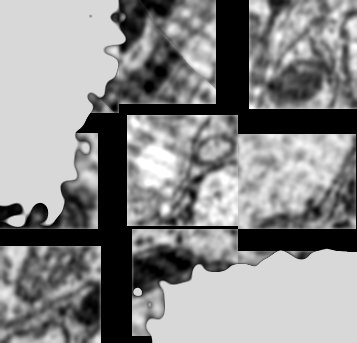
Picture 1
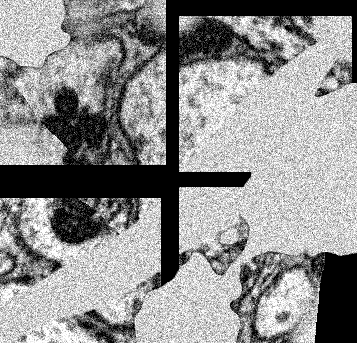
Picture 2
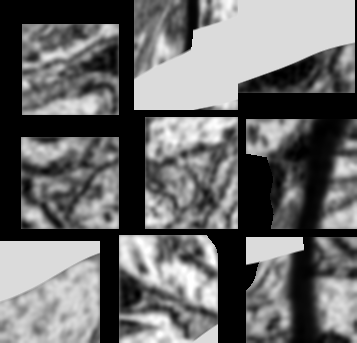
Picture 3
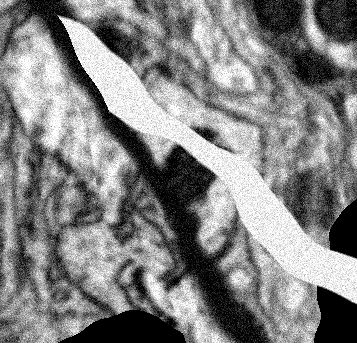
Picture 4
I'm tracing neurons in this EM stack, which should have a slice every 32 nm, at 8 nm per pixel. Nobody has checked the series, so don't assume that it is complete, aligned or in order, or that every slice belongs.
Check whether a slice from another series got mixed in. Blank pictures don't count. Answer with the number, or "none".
none

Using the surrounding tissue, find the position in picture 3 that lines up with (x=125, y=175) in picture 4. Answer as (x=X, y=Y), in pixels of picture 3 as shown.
(x=348, y=85)

